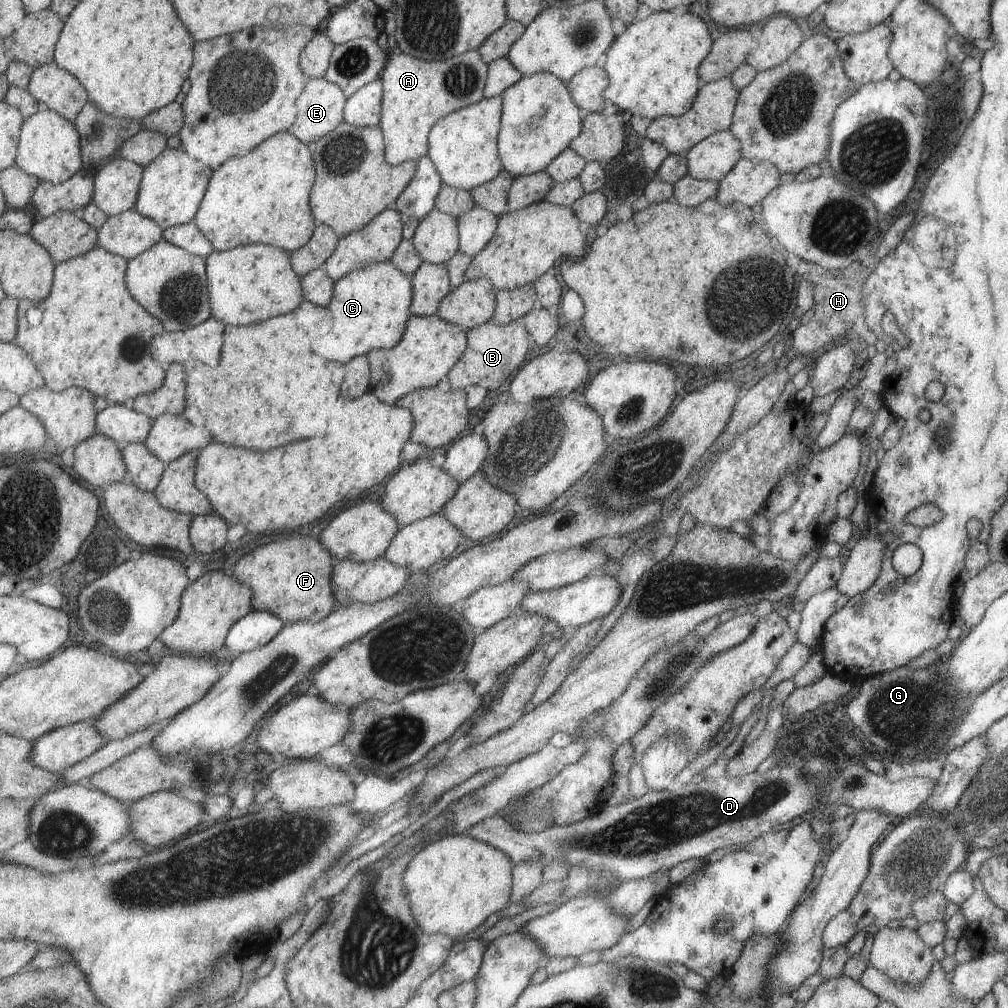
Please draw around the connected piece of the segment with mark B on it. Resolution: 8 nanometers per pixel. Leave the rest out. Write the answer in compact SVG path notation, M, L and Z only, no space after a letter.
M489 320L485 324L469 329L465 332L465 336L466 349L446 374L450 388L453 390L465 389L471 385L481 386L488 392L499 388L505 378L521 366L525 354L532 347L528 332L520 320L504 325L496 325Z

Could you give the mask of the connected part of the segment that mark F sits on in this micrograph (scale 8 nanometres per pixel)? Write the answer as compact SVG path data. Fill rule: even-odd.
M295 536L269 542L239 558L229 576L251 589L251 610L267 611L284 624L323 620L335 608L330 574L335 561L317 538Z

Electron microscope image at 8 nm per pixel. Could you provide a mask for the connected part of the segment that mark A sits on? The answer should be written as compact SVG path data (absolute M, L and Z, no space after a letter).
M397 49L387 50L386 53L379 78L382 82L382 97L378 127L382 132L385 162L395 166L427 155L428 132L434 122L484 98L482 90L487 65L477 50L465 51L444 61L424 61L407 56Z

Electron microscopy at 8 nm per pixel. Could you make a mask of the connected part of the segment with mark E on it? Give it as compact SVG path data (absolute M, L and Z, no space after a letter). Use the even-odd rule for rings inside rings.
M323 77L308 78L295 101L296 121L289 126L287 131L297 140L310 145L314 140L333 130L343 120L345 101L345 95L335 83L327 82Z

